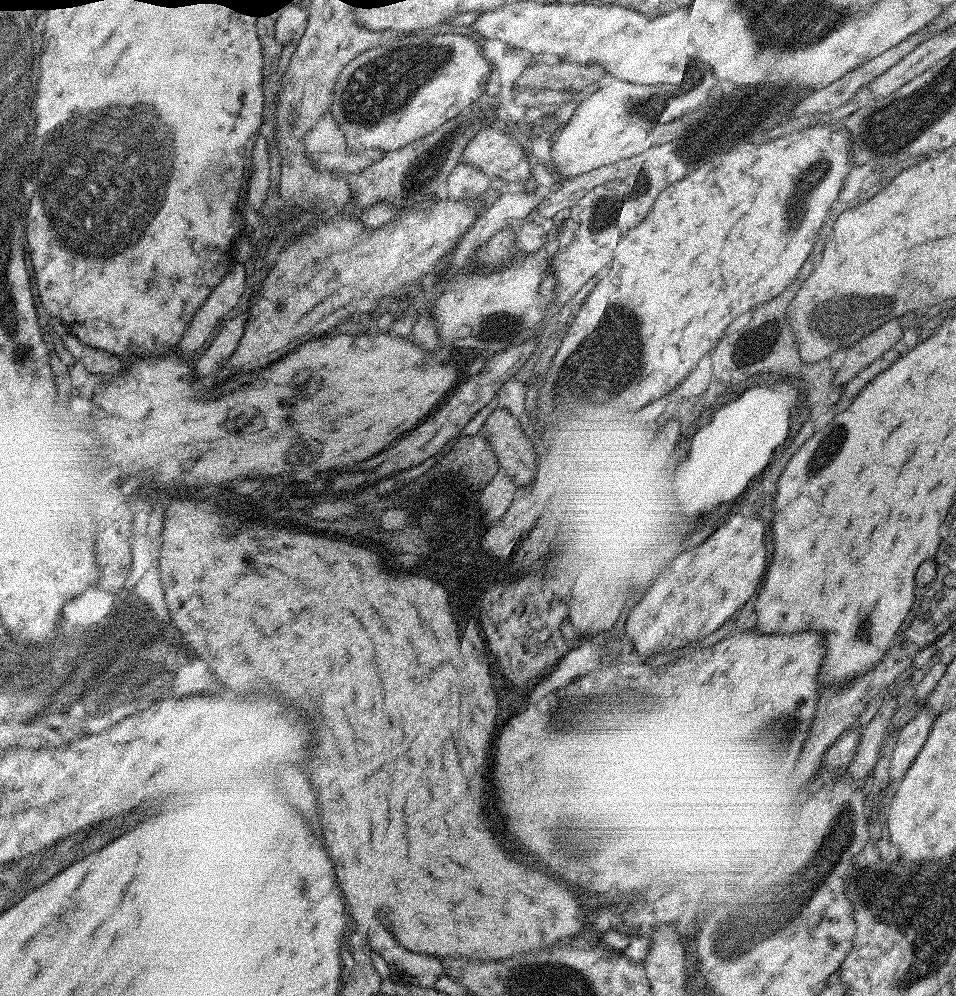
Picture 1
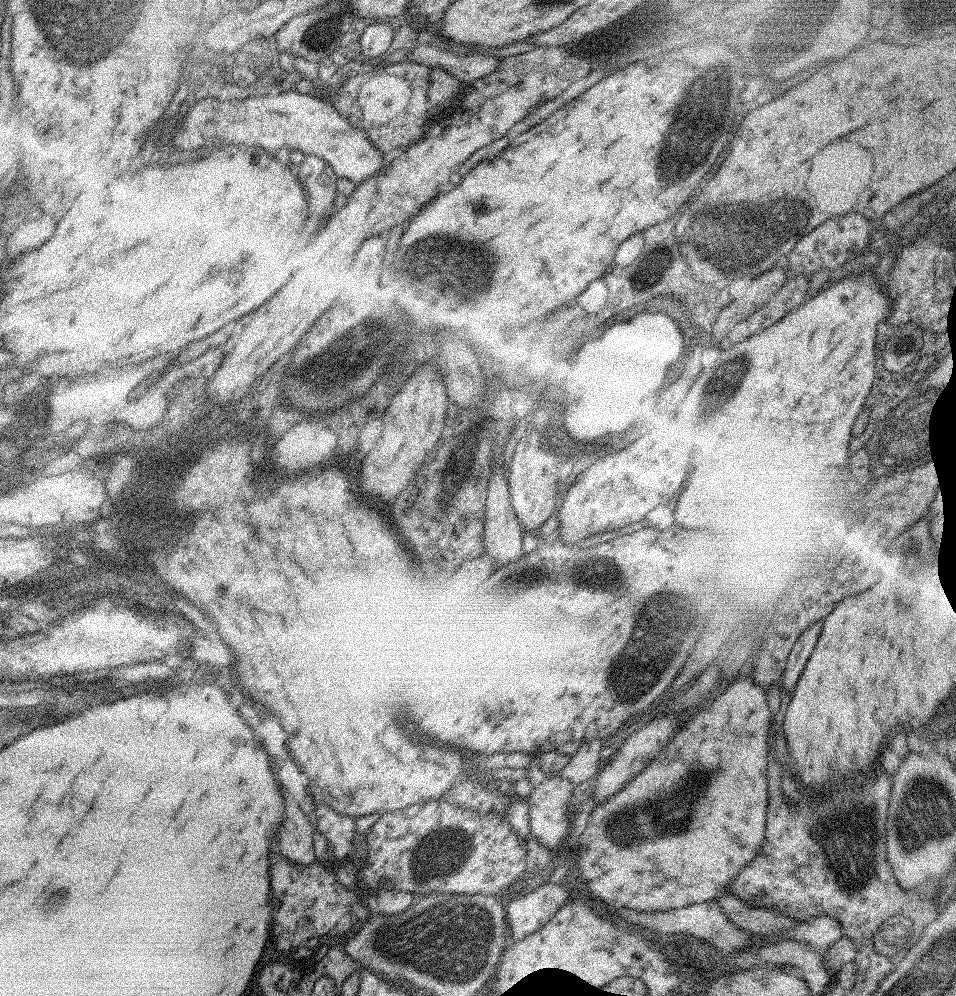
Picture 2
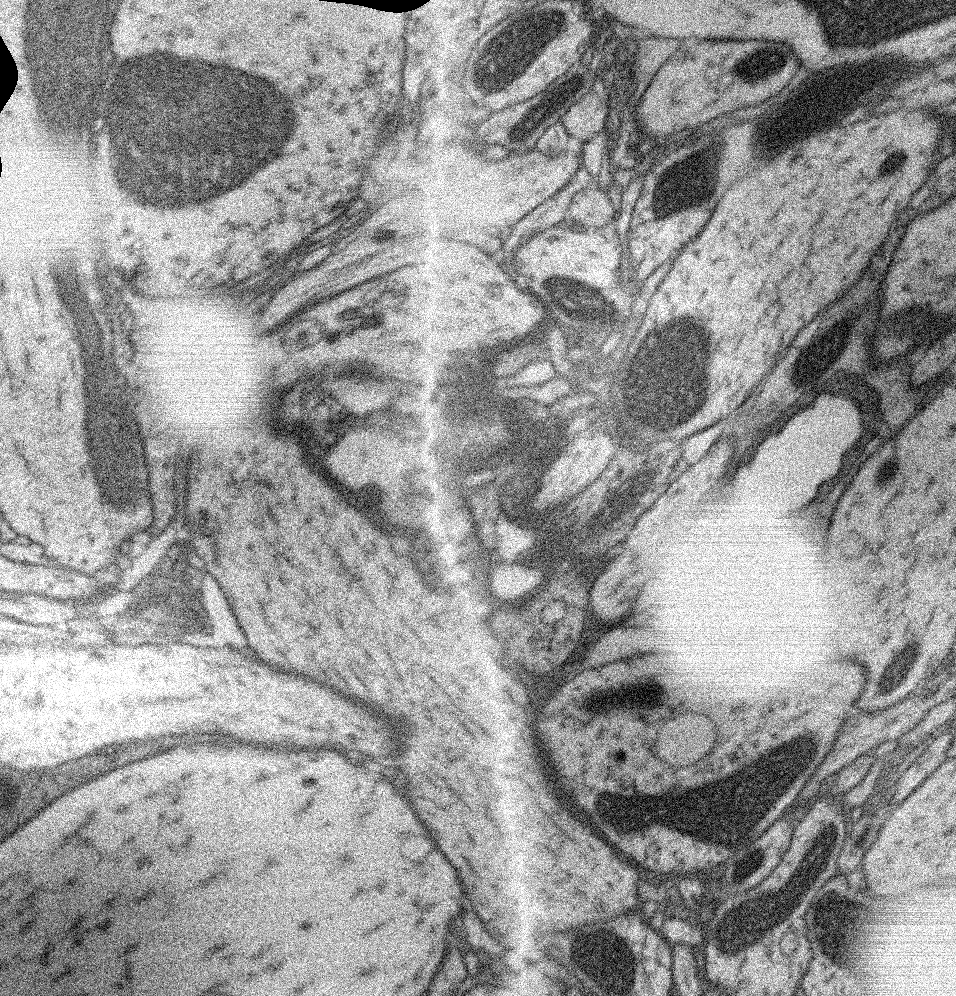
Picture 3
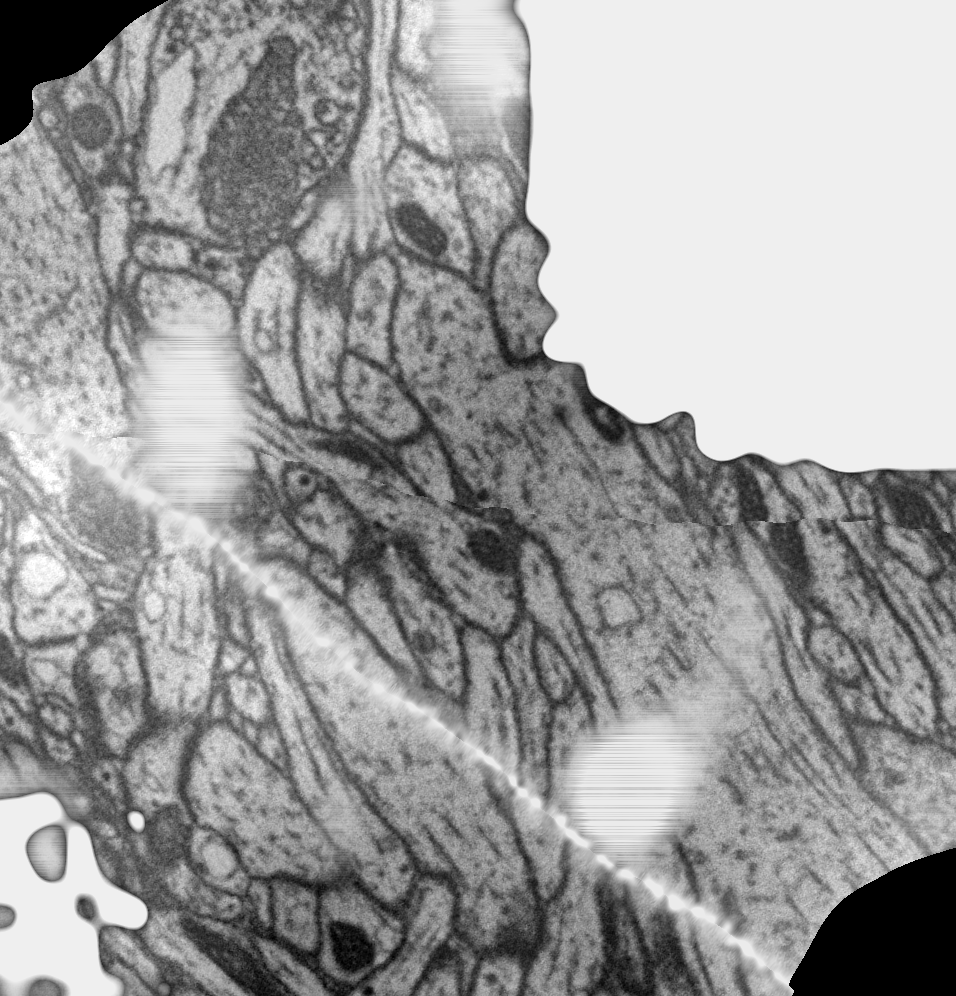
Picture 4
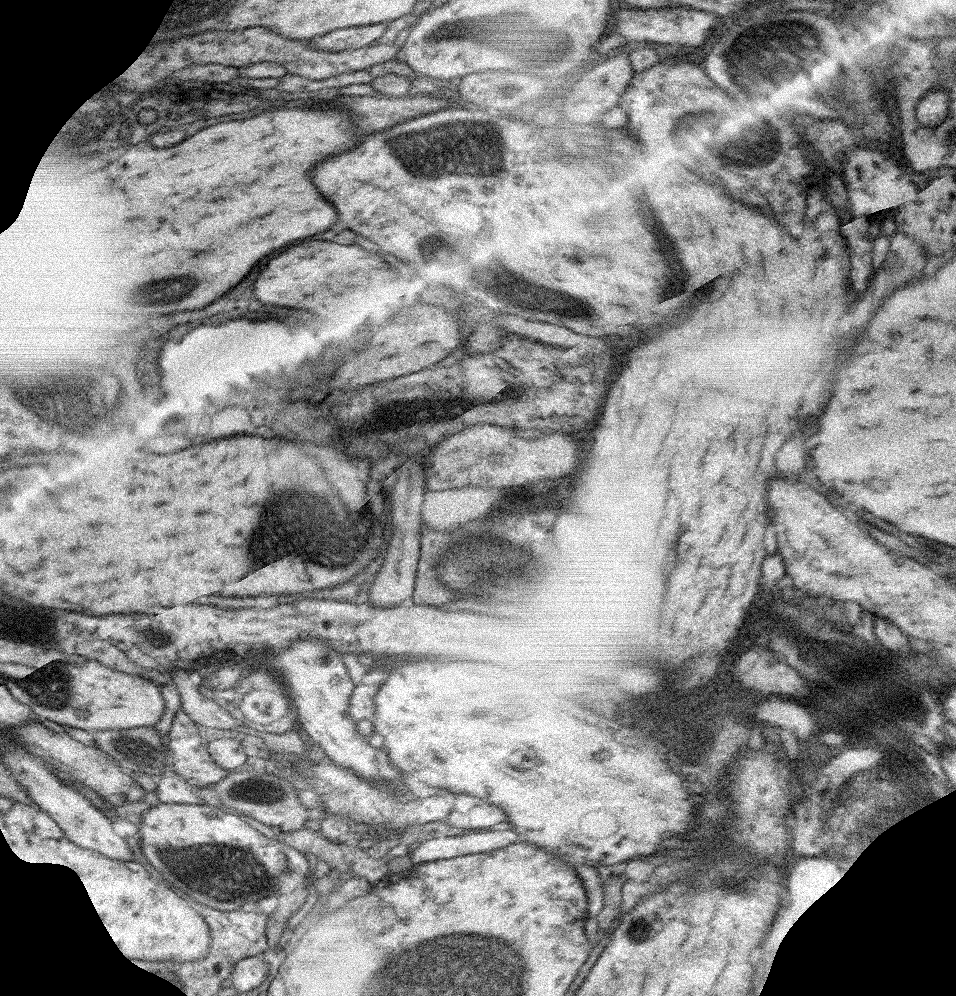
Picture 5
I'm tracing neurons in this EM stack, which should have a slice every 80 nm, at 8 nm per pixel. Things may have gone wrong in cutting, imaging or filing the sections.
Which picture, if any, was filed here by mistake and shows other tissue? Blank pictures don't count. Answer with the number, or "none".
4

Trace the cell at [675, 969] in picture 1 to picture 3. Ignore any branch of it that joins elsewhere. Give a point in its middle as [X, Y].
[684, 976]

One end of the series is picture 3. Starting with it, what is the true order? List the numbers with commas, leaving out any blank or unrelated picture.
3, 1, 5, 2

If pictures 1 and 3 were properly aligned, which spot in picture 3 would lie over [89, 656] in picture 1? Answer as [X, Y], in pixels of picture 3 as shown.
[128, 580]

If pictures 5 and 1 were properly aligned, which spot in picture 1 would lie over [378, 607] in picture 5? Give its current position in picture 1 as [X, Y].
[490, 400]

